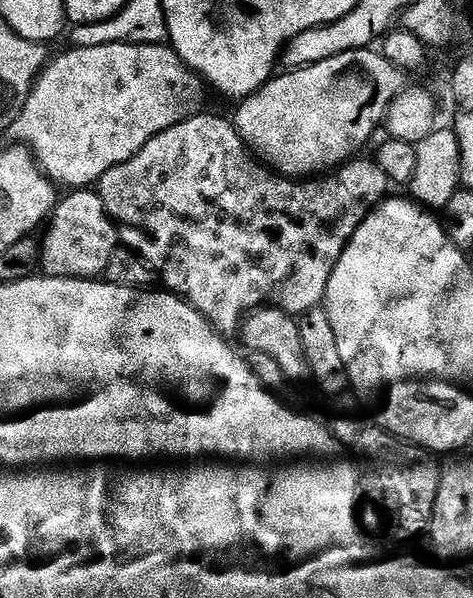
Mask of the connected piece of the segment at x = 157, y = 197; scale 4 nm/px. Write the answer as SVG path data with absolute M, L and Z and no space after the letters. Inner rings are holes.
M202 113L192 115L187 121L151 137L151 141L147 141L147 145L143 145L143 149L139 149L139 153L131 157L131 161L123 161L123 165L107 169L99 184L99 194L107 213L119 228L120 242L137 255L142 255L157 270L158 280L163 284L164 290L188 301L218 333L229 337L232 331L234 334L240 328L242 319L258 307L266 305L280 307L282 311L300 317L312 307L322 306L327 285L331 281L331 273L335 265L339 265L339 257L343 257L343 249L347 249L355 229L359 229L359 225L367 218L369 212L390 194L391 184L387 173L383 173L383 169L379 169L379 165L372 158L361 158L365 157L350 159L332 173L325 173L308 181L294 181L292 178L278 175L258 162L228 118L220 119L217 115Z

